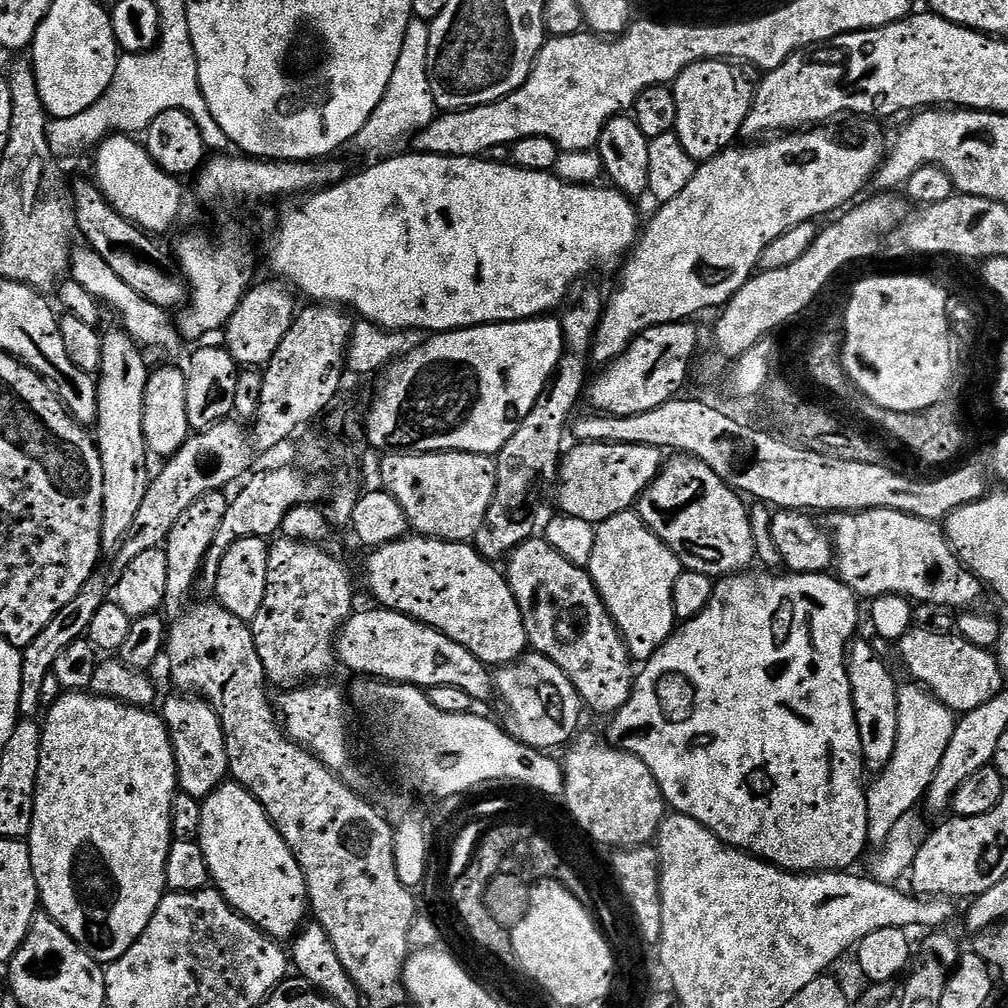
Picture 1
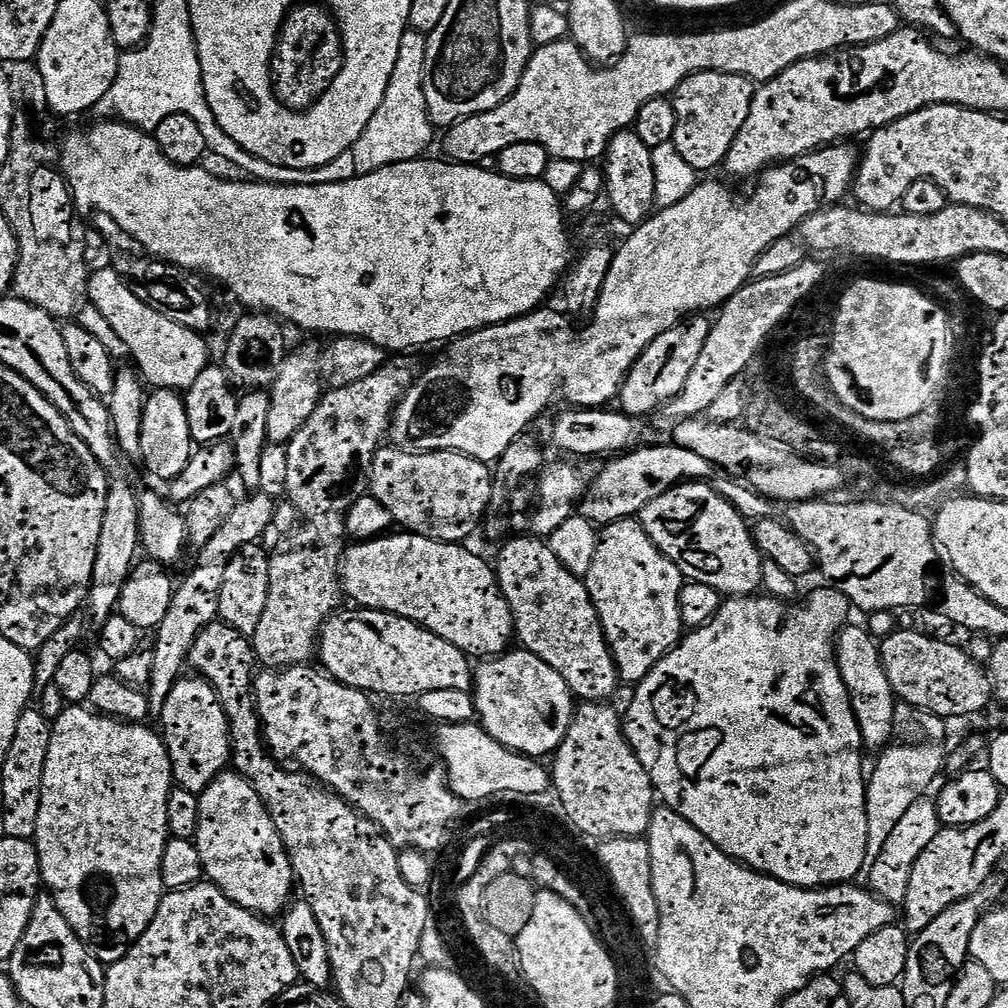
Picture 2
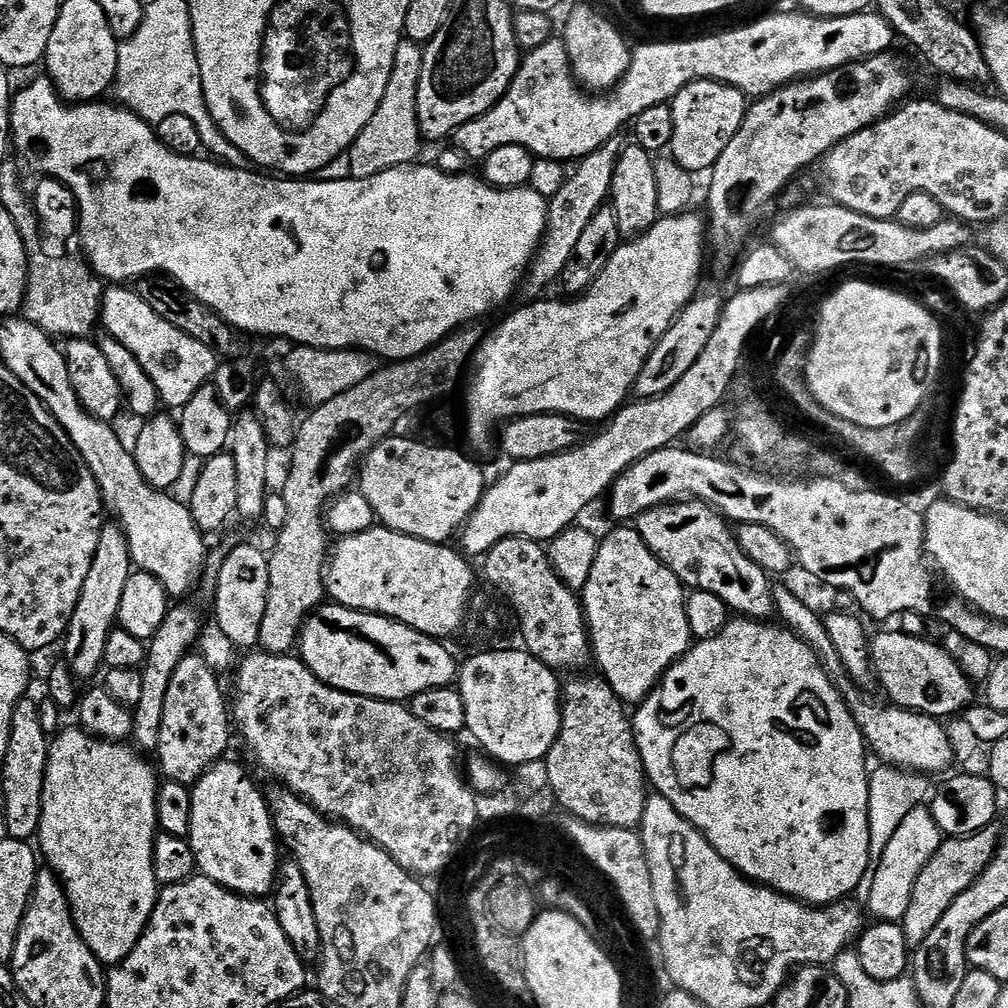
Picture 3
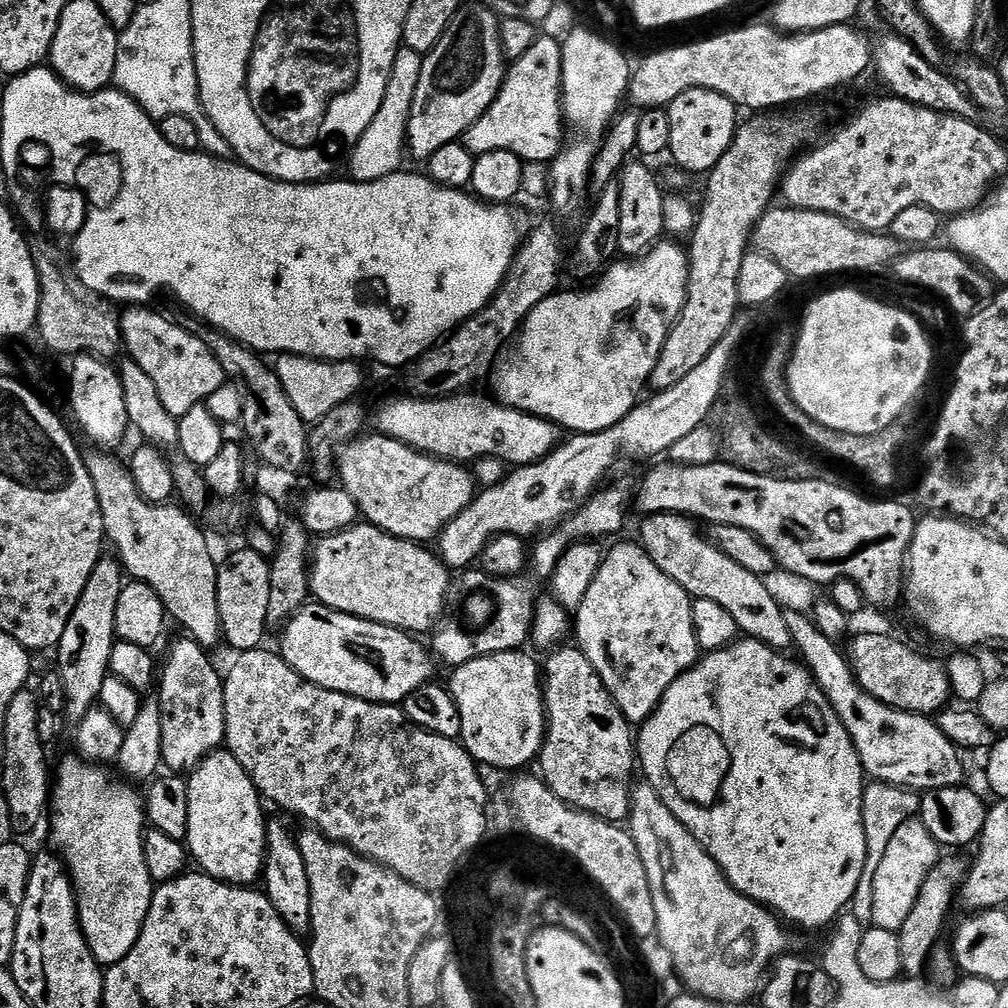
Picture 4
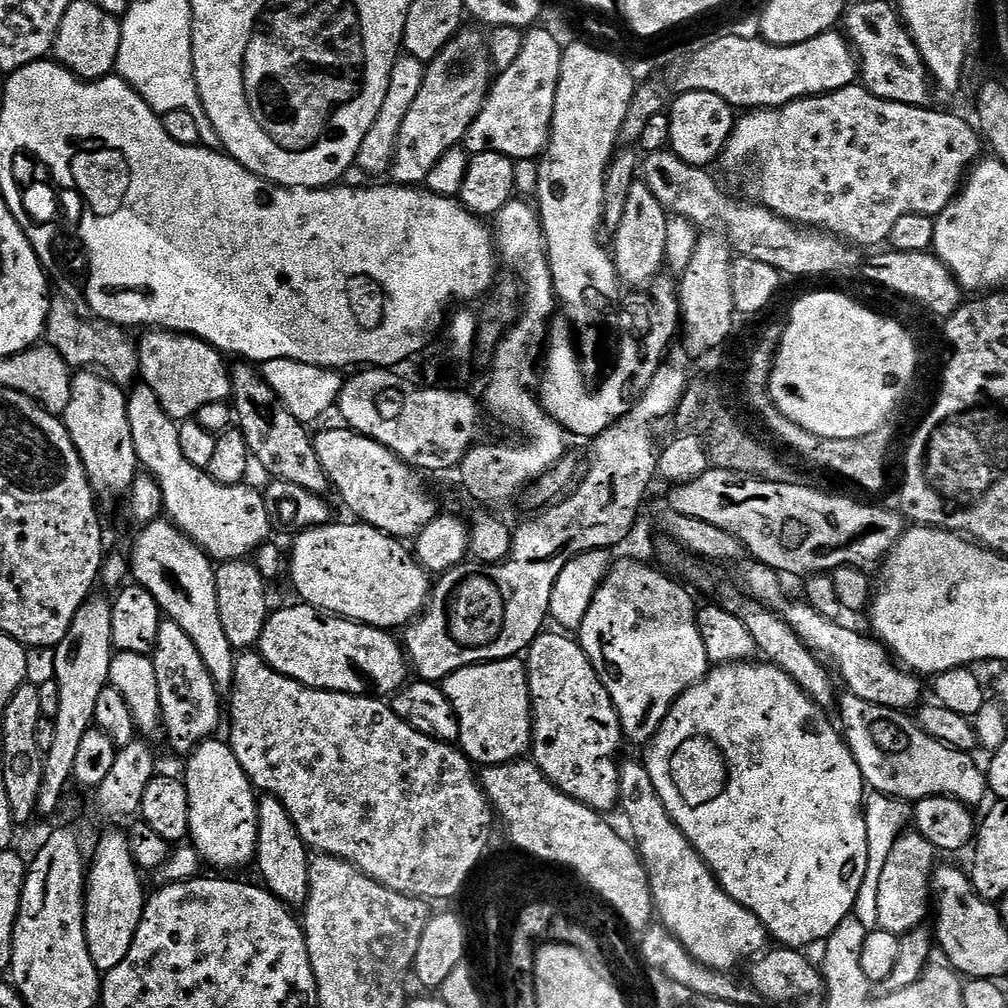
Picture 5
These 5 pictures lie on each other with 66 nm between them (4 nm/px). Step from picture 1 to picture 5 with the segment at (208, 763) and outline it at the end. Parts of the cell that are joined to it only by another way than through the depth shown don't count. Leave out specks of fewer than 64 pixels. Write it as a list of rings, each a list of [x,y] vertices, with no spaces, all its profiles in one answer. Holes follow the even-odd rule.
[[[167,618],[161,619],[158,630],[158,642],[151,653],[154,670],[158,673],[158,694],[160,695],[160,718],[163,735],[168,735],[168,744],[181,758],[191,756],[193,750],[204,740],[213,739],[217,735],[216,727],[220,724],[220,700],[216,687],[212,684],[210,670],[206,670],[206,662],[202,662],[202,654],[198,654],[194,642],[178,622]]]

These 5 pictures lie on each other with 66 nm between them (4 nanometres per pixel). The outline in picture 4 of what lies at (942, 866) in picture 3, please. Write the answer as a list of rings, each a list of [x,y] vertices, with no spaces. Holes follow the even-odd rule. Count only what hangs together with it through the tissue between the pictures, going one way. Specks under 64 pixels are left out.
[[[941,855],[921,886],[918,900],[914,903],[914,910],[907,915],[906,922],[902,923],[898,931],[902,946],[902,973],[905,977],[920,978],[925,975],[928,957],[937,947],[936,942],[944,932],[944,923],[948,920],[948,907],[951,906],[955,896],[957,899],[958,889],[966,879],[966,860],[964,864],[964,860],[960,856],[963,855]]]

